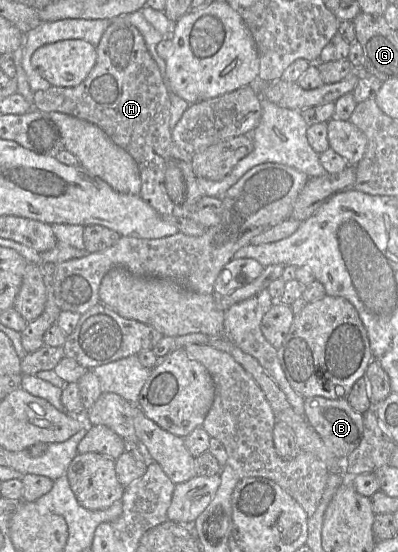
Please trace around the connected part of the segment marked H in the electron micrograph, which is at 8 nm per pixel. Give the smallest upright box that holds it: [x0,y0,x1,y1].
[33,17,205,218]

